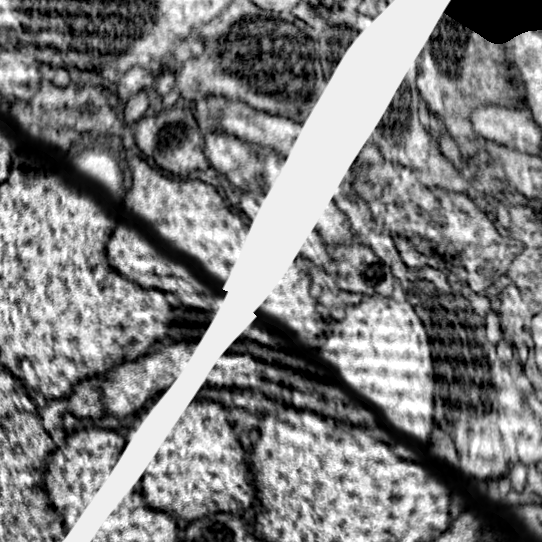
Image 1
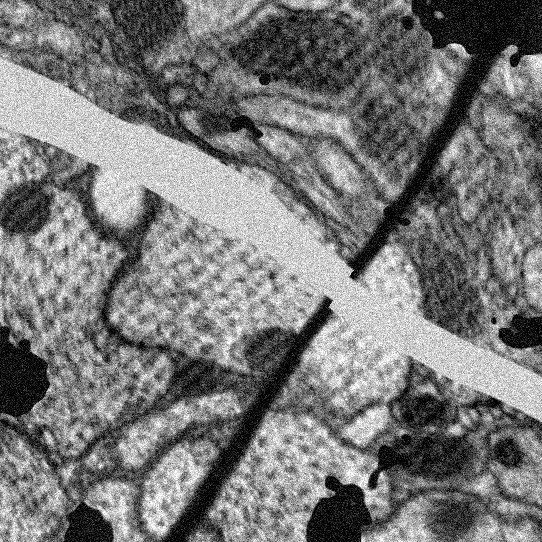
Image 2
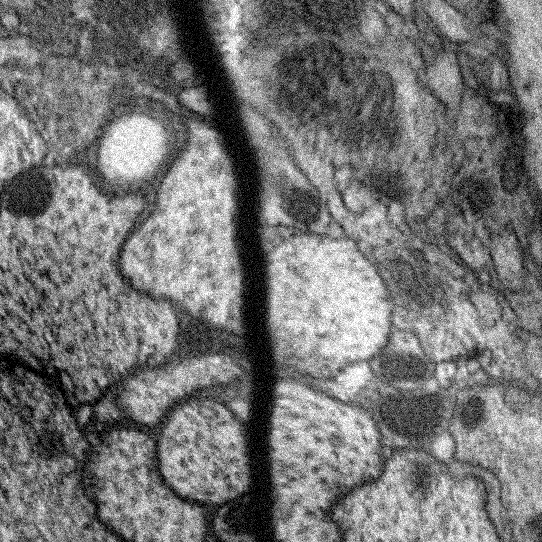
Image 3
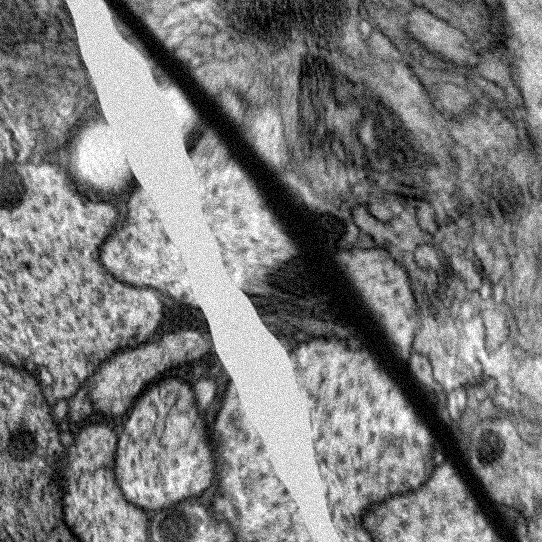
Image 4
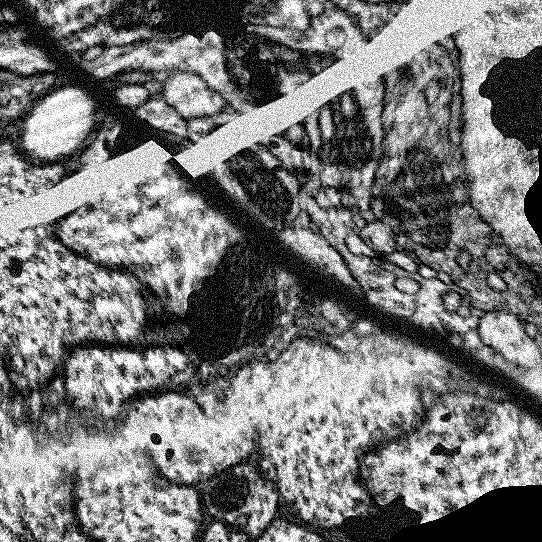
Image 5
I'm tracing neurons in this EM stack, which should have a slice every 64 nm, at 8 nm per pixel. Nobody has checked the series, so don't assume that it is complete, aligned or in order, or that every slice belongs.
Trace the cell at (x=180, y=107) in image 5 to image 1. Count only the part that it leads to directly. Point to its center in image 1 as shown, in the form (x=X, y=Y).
(x=333, y=226)

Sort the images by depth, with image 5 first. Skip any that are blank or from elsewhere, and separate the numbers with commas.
5, 4, 3, 2, 1

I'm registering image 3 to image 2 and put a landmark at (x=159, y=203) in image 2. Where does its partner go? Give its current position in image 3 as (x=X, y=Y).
(x=185, y=143)

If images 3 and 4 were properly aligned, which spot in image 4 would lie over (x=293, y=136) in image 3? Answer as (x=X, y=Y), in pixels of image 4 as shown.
(x=307, y=166)

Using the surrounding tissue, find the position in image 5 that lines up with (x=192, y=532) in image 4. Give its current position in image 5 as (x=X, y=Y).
(x=245, y=495)

